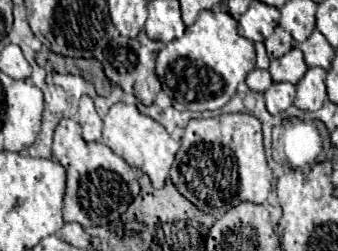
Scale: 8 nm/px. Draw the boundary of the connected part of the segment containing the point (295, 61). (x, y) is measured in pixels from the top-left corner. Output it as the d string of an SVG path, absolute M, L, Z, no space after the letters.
M290 49L286 55L272 59L270 63L270 75L274 81L288 81L288 83L298 83L302 75L308 71L302 51L300 49Z

